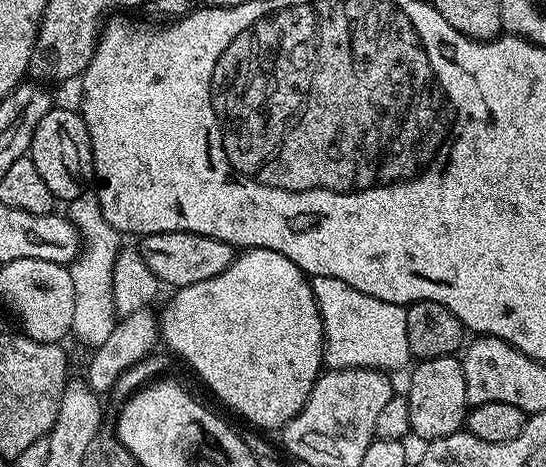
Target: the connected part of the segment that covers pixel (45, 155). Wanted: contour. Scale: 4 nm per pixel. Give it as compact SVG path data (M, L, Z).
M54 107L47 115L43 115L43 119L39 119L39 127L35 127L28 156L32 157L39 175L43 175L43 183L51 187L53 196L58 202L68 203L75 200L87 192L94 180L89 132L76 108Z

